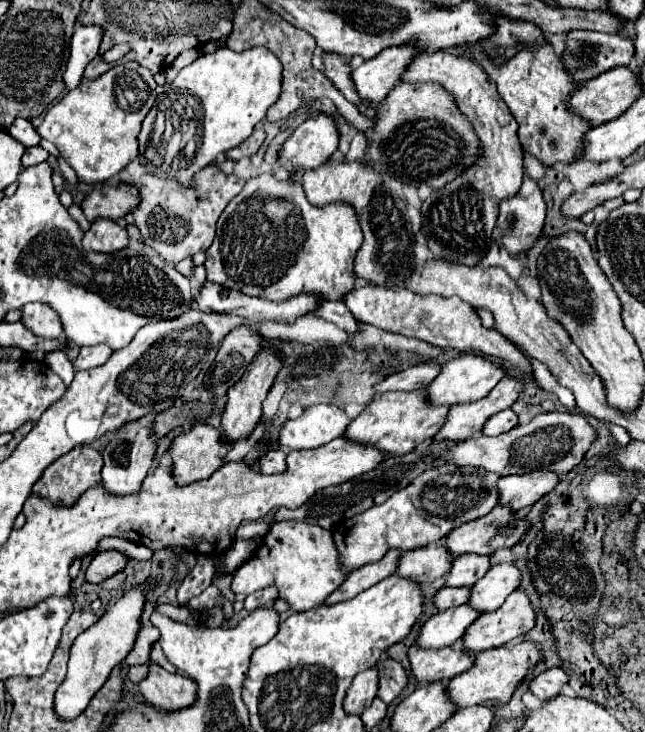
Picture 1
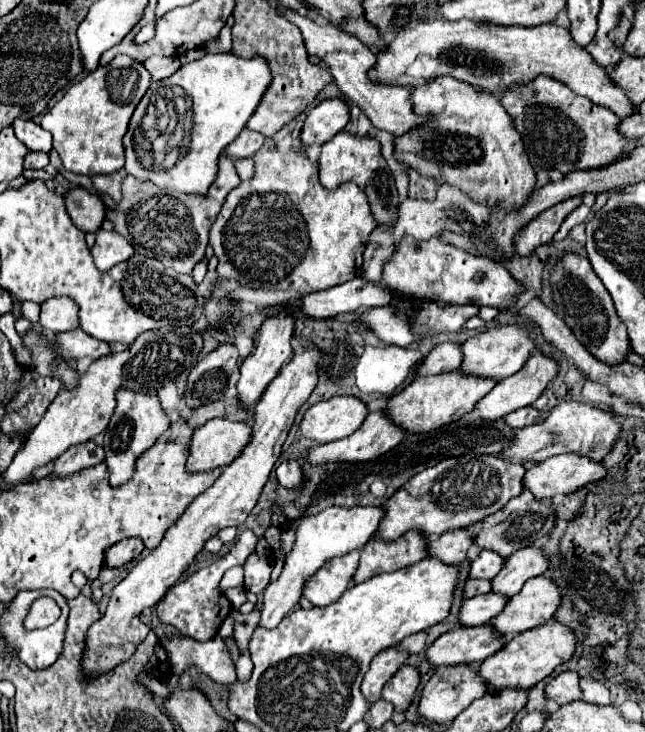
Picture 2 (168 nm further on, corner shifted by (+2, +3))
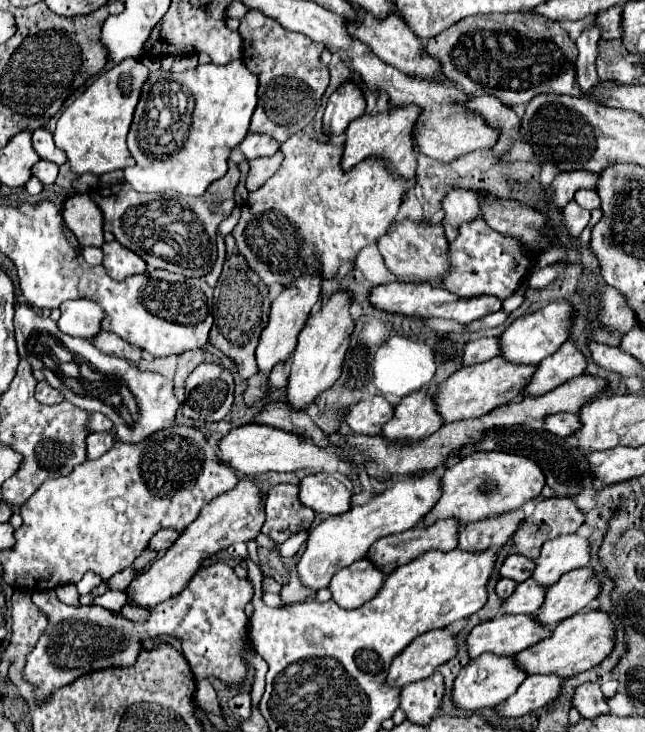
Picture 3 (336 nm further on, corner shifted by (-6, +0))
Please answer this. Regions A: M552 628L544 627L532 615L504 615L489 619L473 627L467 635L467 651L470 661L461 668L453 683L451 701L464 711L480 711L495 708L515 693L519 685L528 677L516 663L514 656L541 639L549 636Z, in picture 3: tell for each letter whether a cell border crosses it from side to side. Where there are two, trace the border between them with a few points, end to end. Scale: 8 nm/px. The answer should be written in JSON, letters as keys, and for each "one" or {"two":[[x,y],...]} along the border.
{"A":{"two":[[513,656],[483,652],[471,659]]}}

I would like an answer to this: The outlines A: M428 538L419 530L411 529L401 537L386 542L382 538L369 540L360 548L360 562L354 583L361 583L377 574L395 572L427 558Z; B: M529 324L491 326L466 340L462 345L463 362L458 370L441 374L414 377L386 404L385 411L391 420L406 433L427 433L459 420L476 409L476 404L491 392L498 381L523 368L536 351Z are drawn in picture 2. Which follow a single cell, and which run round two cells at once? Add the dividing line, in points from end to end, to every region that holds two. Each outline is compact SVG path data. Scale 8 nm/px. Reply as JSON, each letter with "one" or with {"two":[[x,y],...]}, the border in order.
{"A":"one","B":{"two":[[458,368],[464,373],[493,377],[497,381]]}}

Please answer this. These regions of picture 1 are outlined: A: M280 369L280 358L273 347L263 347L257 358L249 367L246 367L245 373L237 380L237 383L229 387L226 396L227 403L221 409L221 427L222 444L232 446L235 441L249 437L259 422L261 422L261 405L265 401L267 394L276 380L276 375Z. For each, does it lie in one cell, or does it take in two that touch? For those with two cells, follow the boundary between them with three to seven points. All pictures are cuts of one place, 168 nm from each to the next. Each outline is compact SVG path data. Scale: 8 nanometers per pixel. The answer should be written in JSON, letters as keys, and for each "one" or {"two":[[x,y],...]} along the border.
{"A":"one"}

